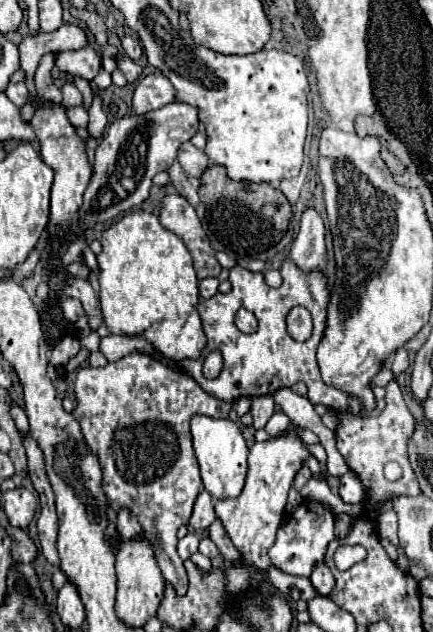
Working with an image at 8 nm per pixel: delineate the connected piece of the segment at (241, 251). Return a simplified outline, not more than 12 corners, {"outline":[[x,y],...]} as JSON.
{"outline":[[200,178],[210,232],[238,258],[282,240],[290,202],[266,182]]}

